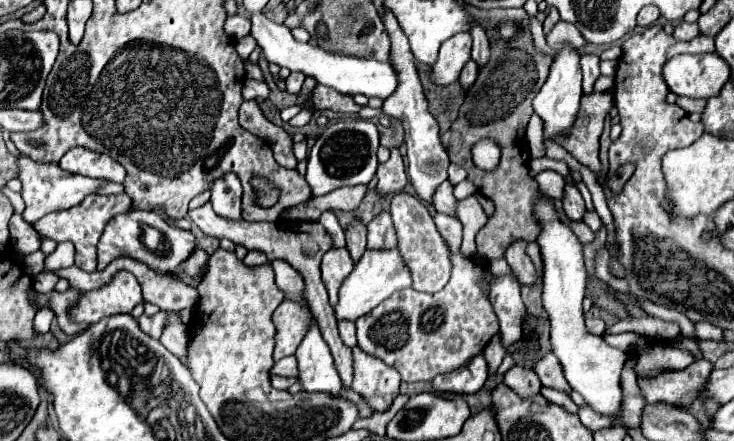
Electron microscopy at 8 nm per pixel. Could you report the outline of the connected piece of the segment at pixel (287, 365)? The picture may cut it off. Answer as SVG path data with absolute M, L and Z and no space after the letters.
M284 357L280 359L274 367L272 367L274 375L284 375L284 377L298 377L298 369L296 369L296 357Z

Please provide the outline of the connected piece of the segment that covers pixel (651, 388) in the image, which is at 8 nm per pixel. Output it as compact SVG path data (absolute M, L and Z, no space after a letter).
M702 359L694 361L688 365L688 369L682 371L658 373L656 377L638 377L638 385L648 403L664 401L686 407L700 395L710 371L712 363Z

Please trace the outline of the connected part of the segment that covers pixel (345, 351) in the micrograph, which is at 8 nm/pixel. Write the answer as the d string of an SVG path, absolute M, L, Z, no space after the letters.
M210 201L198 209L192 209L190 211L190 219L206 233L212 237L218 239L227 238L234 243L240 243L244 245L246 249L258 249L258 251L264 251L268 255L268 261L274 261L274 259L284 259L288 261L306 281L306 291L304 291L304 297L310 305L310 311L312 315L316 317L318 321L318 327L322 329L322 337L324 341L328 343L330 351L332 351L332 357L334 357L334 363L336 363L336 369L340 373L340 379L342 379L342 385L350 387L352 385L352 349L348 349L348 345L344 345L340 341L340 335L338 335L338 327L336 327L336 315L334 315L334 309L330 307L328 303L328 293L326 293L326 287L320 279L320 261L324 257L324 253L332 247L332 239L328 237L326 229L316 223L316 221L274 221L274 223L250 223L250 221L231 220L218 216Z

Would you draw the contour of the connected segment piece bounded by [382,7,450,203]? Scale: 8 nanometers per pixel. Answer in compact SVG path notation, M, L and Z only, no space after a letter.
M382 7L382 23L384 23L388 39L390 39L390 63L398 77L396 93L392 93L392 97L386 97L382 109L386 115L402 121L404 139L408 145L408 175L412 179L412 185L416 187L416 195L422 201L432 203L432 193L444 181L444 177L448 177L450 159L448 159L448 153L444 153L444 145L440 145L440 125L428 109L428 99L424 95L424 89L422 89L422 83L418 77L418 69L416 69L416 61L414 61L410 45L408 45L408 37L400 29L400 23L396 21L394 13L388 7Z

